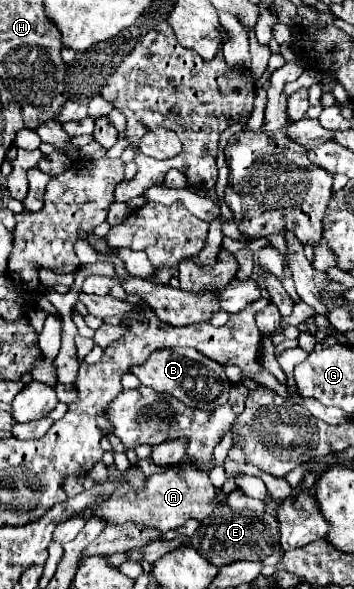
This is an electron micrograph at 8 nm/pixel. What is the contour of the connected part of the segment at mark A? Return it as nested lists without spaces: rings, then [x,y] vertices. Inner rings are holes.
[[[188,462],[178,464],[178,468],[180,474],[174,472],[174,468],[166,468],[166,472],[156,472],[148,476],[142,488],[132,488],[130,484],[124,484],[112,494],[102,496],[94,508],[94,516],[106,520],[112,526],[134,522],[142,528],[158,530],[160,534],[182,526],[188,518],[196,518],[202,522],[214,510],[210,506],[210,500],[216,496],[218,490],[210,484],[206,468],[190,466]]]

